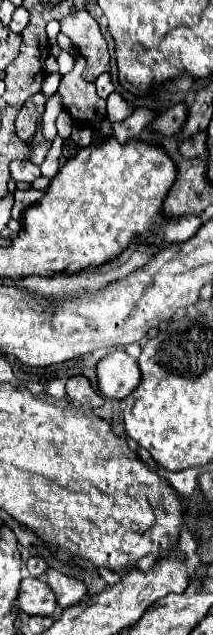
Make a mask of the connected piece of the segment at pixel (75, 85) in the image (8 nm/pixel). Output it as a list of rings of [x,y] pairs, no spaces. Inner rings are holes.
[[[82,56],[76,58],[72,72],[68,72],[60,80],[58,92],[62,94],[64,108],[78,124],[98,126],[106,118],[106,100],[96,94],[96,86],[82,78],[82,70],[86,60]]]

